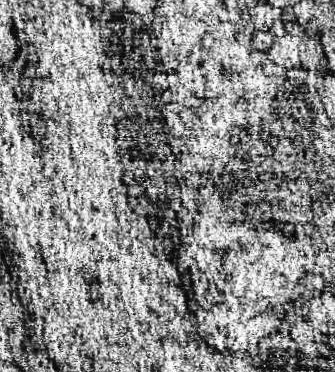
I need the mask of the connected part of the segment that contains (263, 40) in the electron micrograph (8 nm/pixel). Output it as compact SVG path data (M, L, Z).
M254 32L254 46L260 50L260 52L268 52L270 50L270 46L272 46L272 40L274 40L274 36L272 36L272 32Z

